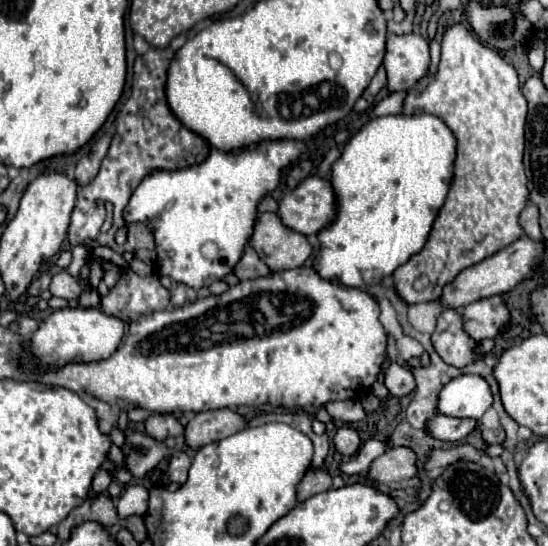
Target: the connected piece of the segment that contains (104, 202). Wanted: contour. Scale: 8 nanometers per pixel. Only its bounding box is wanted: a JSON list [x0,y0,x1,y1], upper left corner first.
[68,47,210,253]

